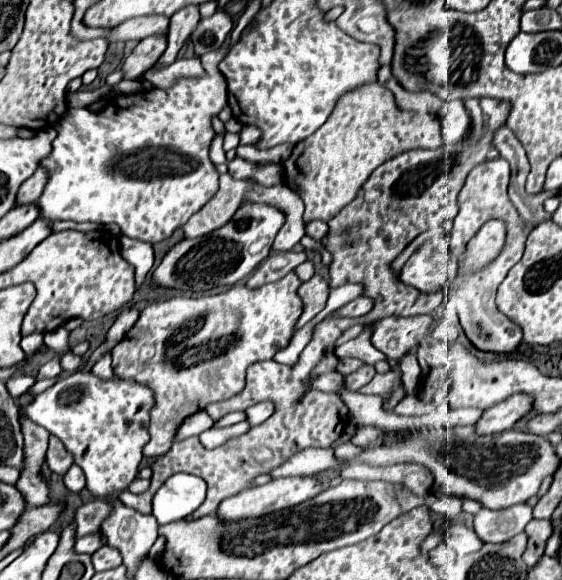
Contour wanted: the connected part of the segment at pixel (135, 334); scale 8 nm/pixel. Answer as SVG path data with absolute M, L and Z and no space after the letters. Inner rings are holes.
M289 272L285 278L265 284L261 288L247 288L245 284L237 284L223 294L217 296L199 296L199 298L169 298L157 300L141 310L139 320L133 328L125 334L125 338L111 350L113 356L113 372L123 380L135 380L149 390L153 390L155 406L151 408L149 416L149 436L151 440L143 448L143 456L161 456L165 454L171 444L175 430L181 422L203 410L211 402L219 402L225 398L235 396L245 386L245 370L253 362L271 360L277 350L287 346L295 332L295 322L303 312L303 302L297 296L301 280L295 272ZM141 352L153 352L147 362L141 366Z

